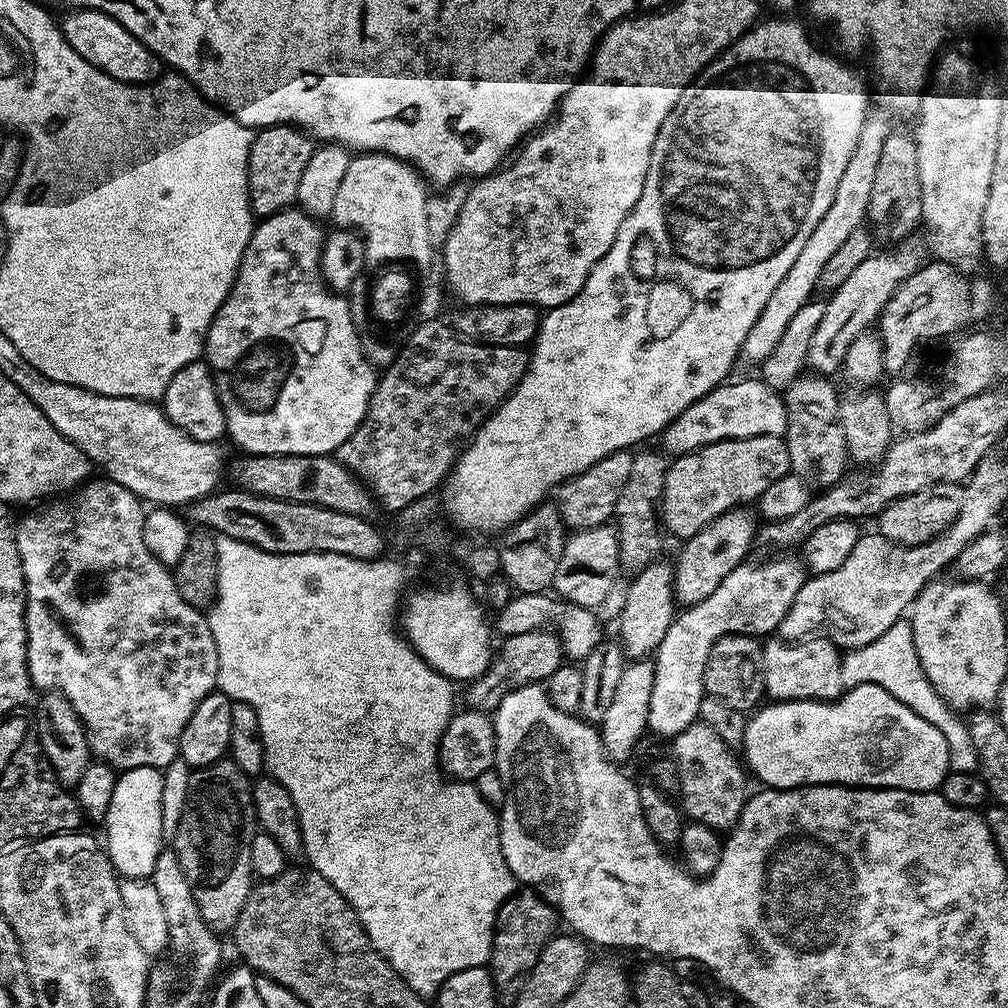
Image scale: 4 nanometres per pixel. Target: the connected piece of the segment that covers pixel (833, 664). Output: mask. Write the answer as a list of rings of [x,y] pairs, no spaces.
[[[820,634],[795,642],[772,639],[762,647],[764,691],[769,701],[839,700],[844,695],[846,689],[840,665],[842,652],[831,640]]]

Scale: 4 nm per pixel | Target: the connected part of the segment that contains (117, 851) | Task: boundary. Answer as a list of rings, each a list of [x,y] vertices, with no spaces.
[[[138,766],[123,769],[116,777],[114,798],[110,798],[110,810],[102,821],[108,835],[106,851],[112,867],[124,878],[148,878],[158,862],[158,854],[165,843],[162,826],[162,786],[164,774],[159,768]]]

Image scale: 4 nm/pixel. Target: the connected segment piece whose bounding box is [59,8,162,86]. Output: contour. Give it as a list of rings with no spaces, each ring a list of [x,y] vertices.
[[[77,8],[67,15],[65,20],[59,21],[60,31],[64,33],[66,42],[70,42],[70,46],[78,50],[82,58],[86,58],[86,62],[110,74],[110,78],[118,82],[144,86],[160,79],[162,61],[141,40],[134,38],[134,34],[130,34],[130,30],[122,26],[122,22],[93,8]]]

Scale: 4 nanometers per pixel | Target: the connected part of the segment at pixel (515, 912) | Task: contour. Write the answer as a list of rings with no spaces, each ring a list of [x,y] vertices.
[[[515,891],[497,915],[496,930],[492,938],[490,971],[501,1001],[511,1000],[512,1002],[517,999],[520,988],[534,966],[534,962],[538,962],[544,945],[558,932],[557,909],[547,899],[544,901],[536,892],[539,891]]]

